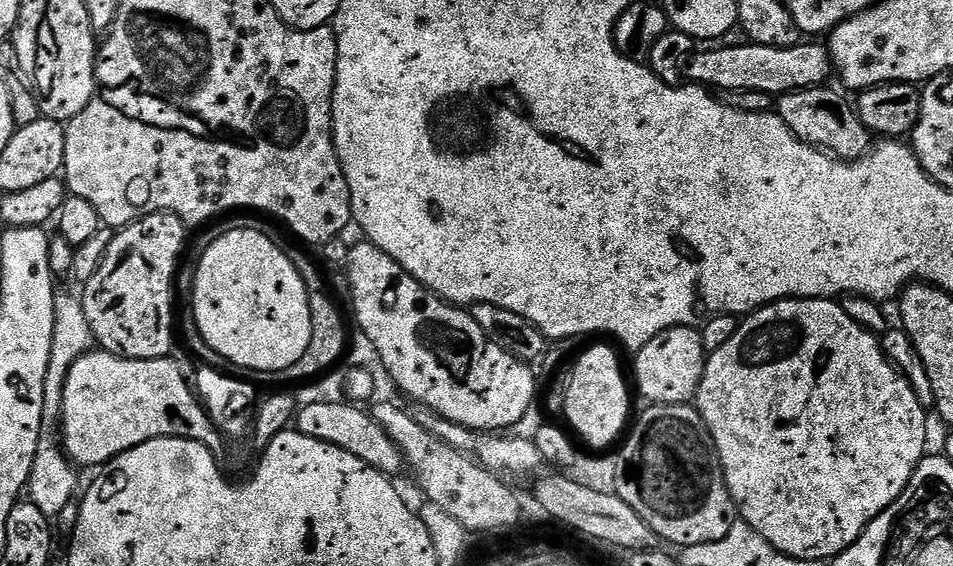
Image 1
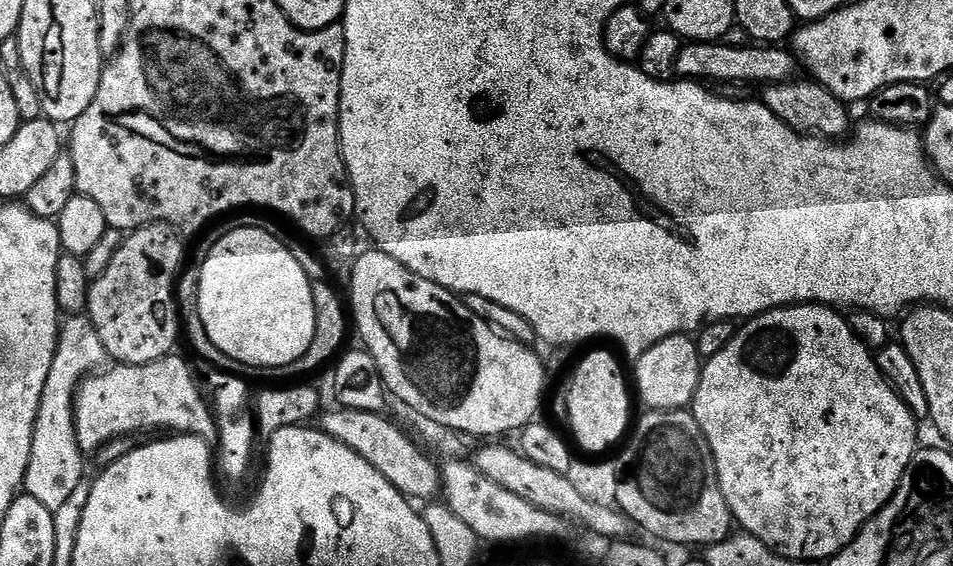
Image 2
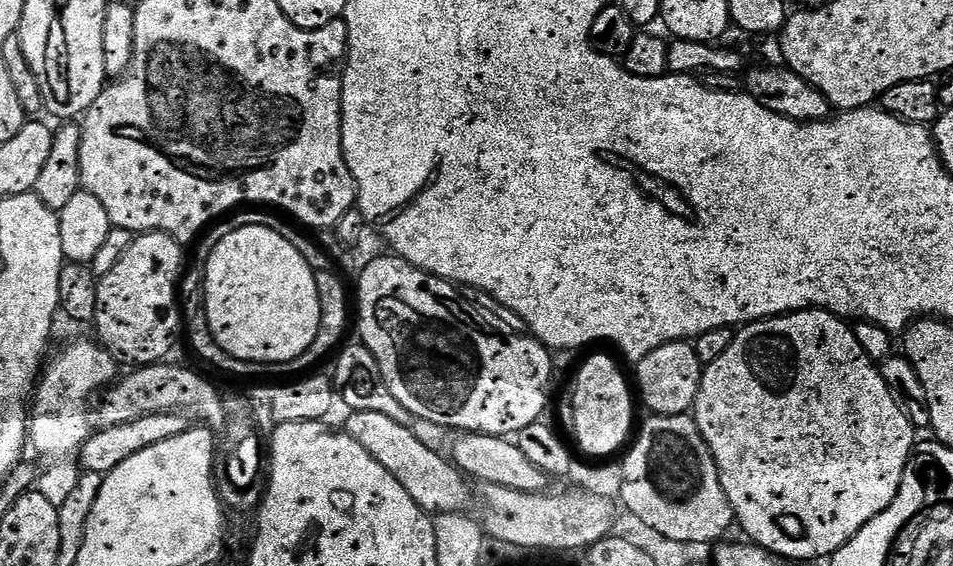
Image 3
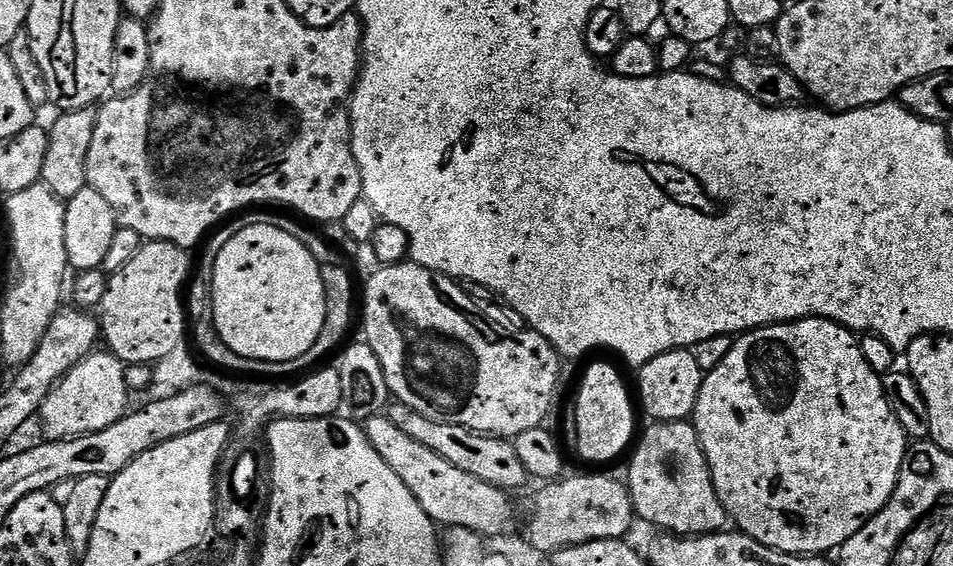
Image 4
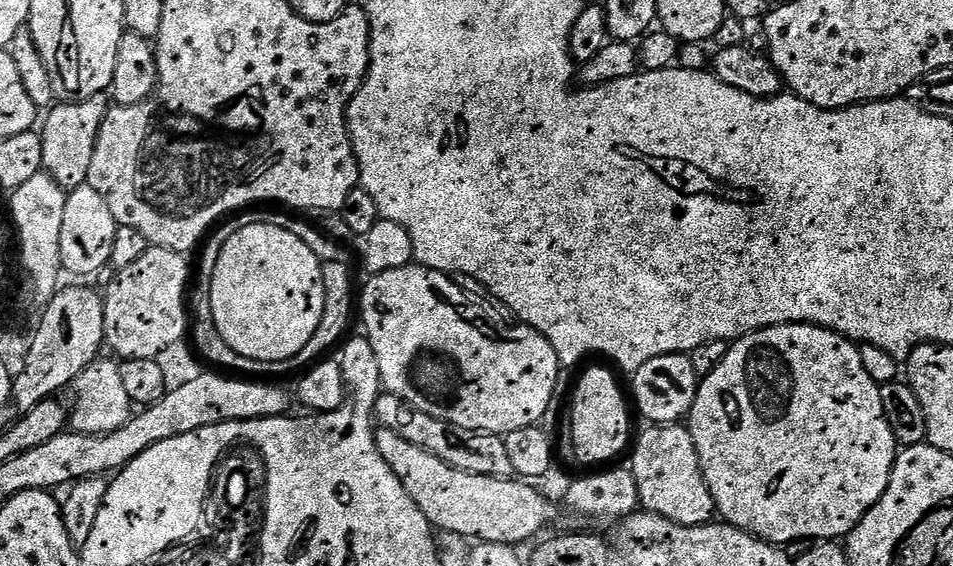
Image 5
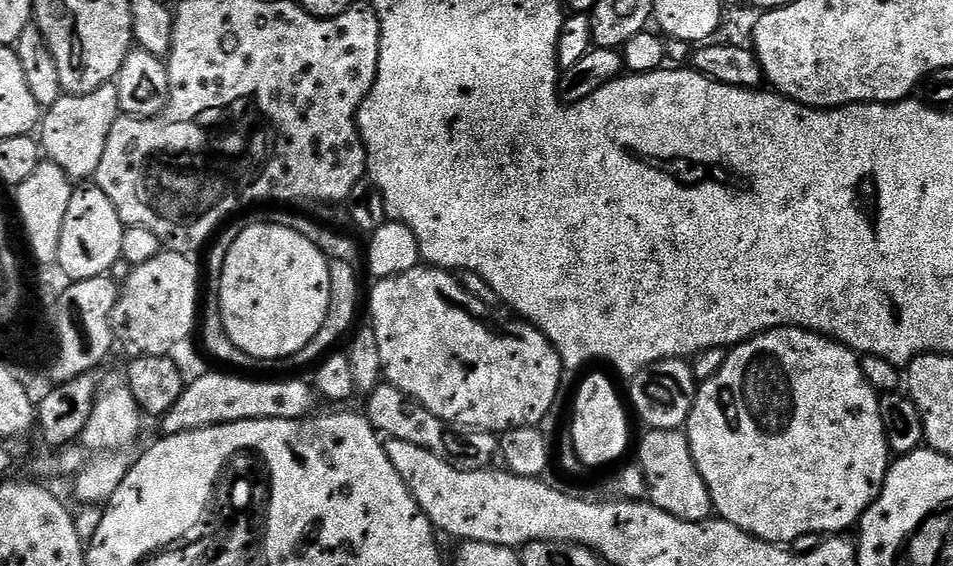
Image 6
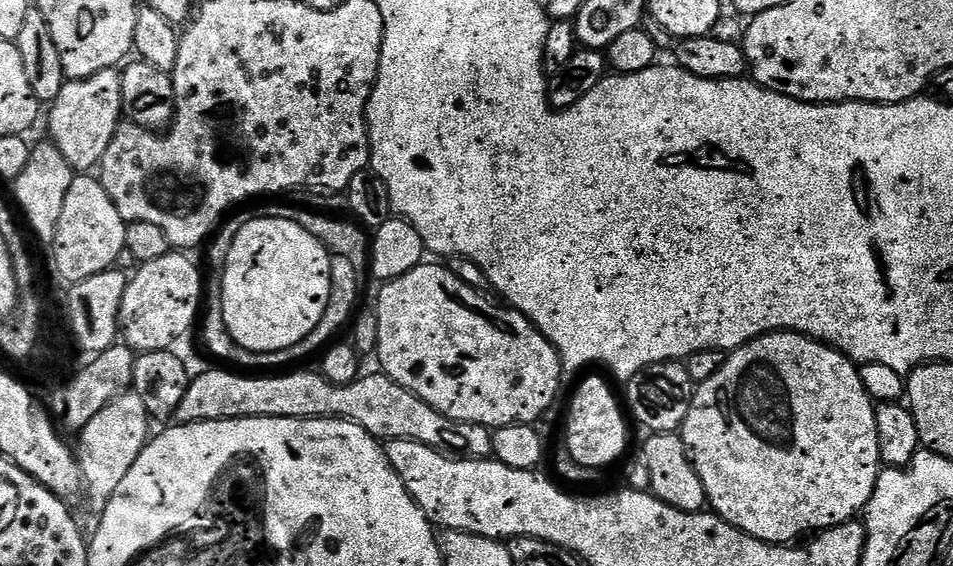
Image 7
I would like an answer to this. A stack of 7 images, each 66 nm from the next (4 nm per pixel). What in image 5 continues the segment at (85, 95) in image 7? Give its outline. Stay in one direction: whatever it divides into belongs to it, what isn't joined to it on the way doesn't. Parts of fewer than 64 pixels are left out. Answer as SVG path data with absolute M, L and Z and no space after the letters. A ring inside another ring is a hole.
M107 95L91 96L85 100L76 98L72 104L57 103L47 109L44 128L39 129L42 138L43 171L54 178L66 190L80 188L87 184L90 174L90 162L94 159L94 150L98 142L98 130L102 130L102 122L110 107Z

